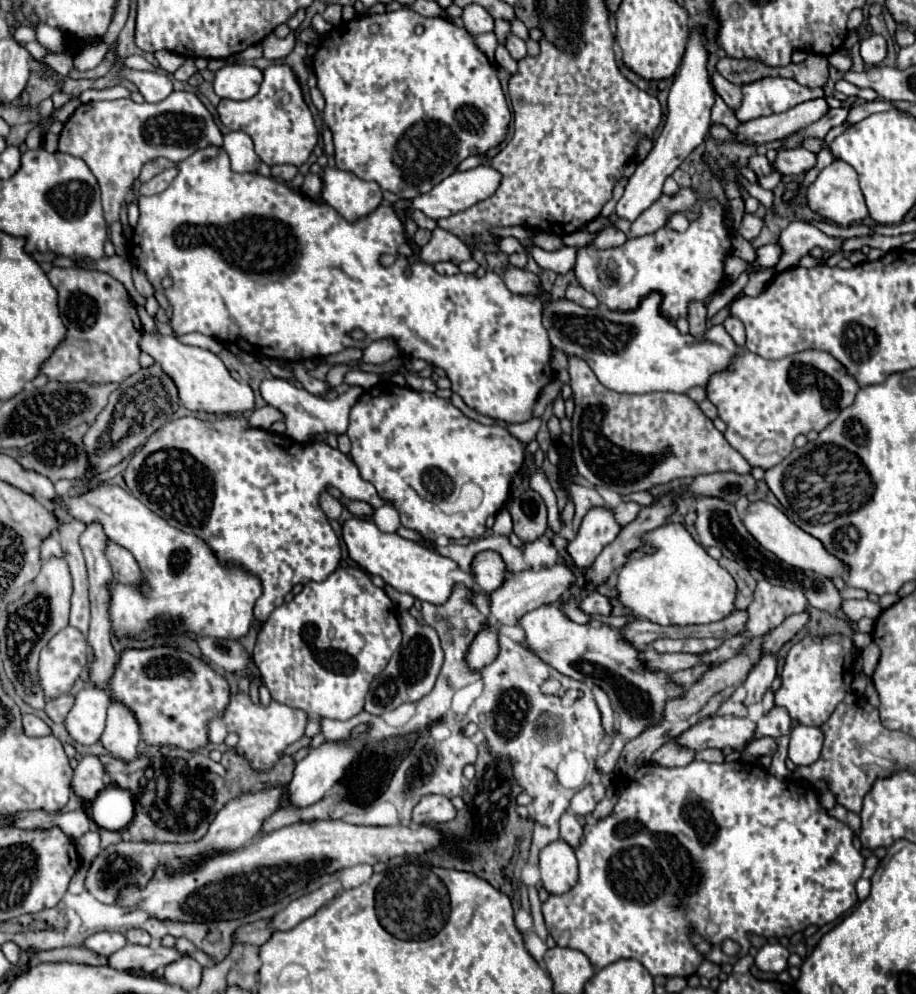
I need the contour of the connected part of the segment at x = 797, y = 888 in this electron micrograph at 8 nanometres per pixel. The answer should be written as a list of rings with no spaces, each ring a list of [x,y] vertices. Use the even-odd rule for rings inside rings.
[[[694,760],[684,768],[666,768],[658,764],[640,766],[634,774],[634,780],[620,790],[612,814],[598,820],[594,826],[590,824],[584,826],[584,838],[576,854],[580,864],[580,876],[576,886],[566,894],[550,894],[548,900],[542,904],[544,918],[548,918],[550,936],[556,940],[556,944],[584,952],[592,962],[592,966],[596,964],[598,968],[604,968],[622,958],[634,958],[642,962],[652,976],[682,976],[682,978],[692,976],[704,960],[714,964],[728,964],[746,956],[750,946],[748,934],[758,934],[764,938],[782,938],[782,936],[790,938],[792,934],[802,932],[812,924],[824,926],[828,922],[834,922],[856,904],[858,898],[854,886],[864,870],[864,858],[852,846],[852,830],[844,822],[828,816],[828,812],[820,806],[818,796],[814,794],[812,788],[804,788],[794,782],[782,782],[764,768],[760,768],[758,764],[750,764],[750,762],[710,764],[710,762]],[[690,932],[696,932],[706,942],[710,942],[712,950],[708,954],[700,954],[690,940]],[[728,938],[740,944],[740,952],[732,958],[722,952],[722,942]]]

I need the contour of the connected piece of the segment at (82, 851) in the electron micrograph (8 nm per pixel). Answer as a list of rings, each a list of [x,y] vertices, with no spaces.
[[[98,830],[88,832],[86,836],[82,836],[82,840],[76,840],[76,848],[78,848],[78,854],[86,862],[92,862],[100,852],[100,834],[98,834]]]

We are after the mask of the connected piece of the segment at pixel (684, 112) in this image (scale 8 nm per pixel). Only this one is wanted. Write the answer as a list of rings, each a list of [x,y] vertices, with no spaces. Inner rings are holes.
[[[692,30],[682,66],[678,74],[674,76],[674,84],[668,96],[668,118],[666,118],[664,130],[660,138],[654,142],[654,148],[648,154],[648,158],[636,166],[636,172],[630,176],[628,184],[624,186],[624,194],[616,202],[616,208],[614,208],[614,214],[618,218],[626,218],[634,222],[646,208],[650,208],[650,204],[654,204],[654,200],[662,196],[664,180],[682,164],[682,160],[696,146],[702,144],[704,136],[708,134],[710,110],[714,106],[714,88],[706,72],[706,62],[708,62],[708,54],[704,50],[704,38],[700,36],[698,30]]]

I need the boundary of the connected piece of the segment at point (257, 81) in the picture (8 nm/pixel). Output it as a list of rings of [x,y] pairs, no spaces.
[[[226,64],[214,74],[214,92],[220,98],[248,100],[262,84],[262,70],[250,64]]]

